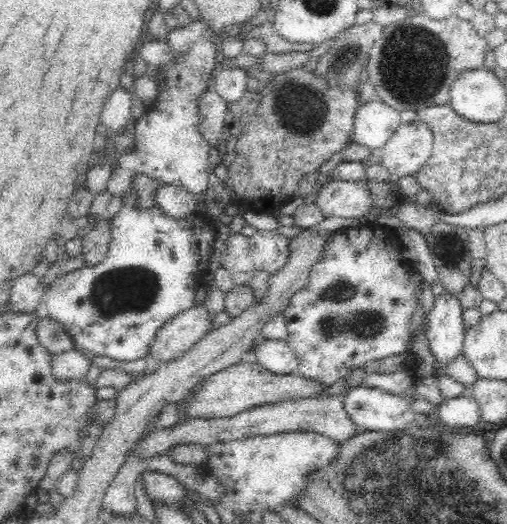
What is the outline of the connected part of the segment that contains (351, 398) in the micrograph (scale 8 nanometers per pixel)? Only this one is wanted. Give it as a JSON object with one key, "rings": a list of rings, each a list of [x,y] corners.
{"rings":[[[362,385],[342,392],[340,396],[342,396],[346,413],[363,432],[379,433],[408,430],[415,418],[414,410],[412,410],[413,399],[401,394]]]}

